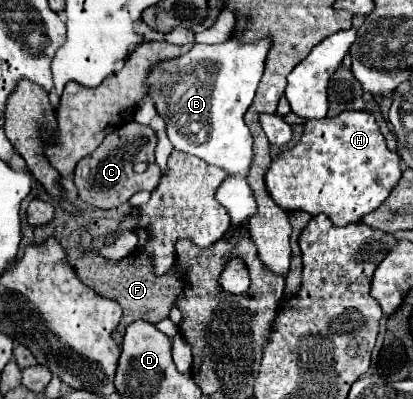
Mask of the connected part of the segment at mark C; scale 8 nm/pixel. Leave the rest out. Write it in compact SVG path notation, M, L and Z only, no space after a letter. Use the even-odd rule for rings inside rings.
M128 122L110 136L86 158L82 158L74 170L74 184L78 188L80 200L98 206L98 208L116 208L140 190L154 190L160 180L160 168L154 162L154 146L156 136L150 126L142 126L136 122ZM146 162L146 172L134 172L134 164Z

